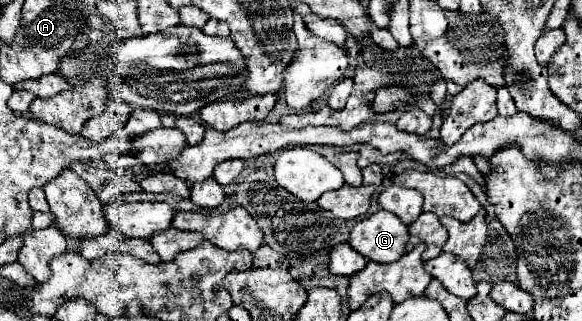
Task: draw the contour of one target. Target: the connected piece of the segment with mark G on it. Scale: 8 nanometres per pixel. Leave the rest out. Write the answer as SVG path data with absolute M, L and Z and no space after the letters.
M383 209L357 221L349 233L349 245L375 263L397 261L405 253L407 239L407 225Z

